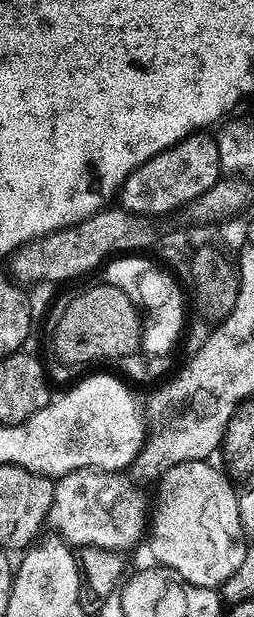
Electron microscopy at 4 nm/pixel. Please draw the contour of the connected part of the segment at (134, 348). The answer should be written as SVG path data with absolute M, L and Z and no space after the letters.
M96 281L92 287L76 293L59 308L46 316L47 347L67 367L82 363L103 363L106 359L118 361L127 354L138 352L141 347L141 316L139 311L113 285Z

